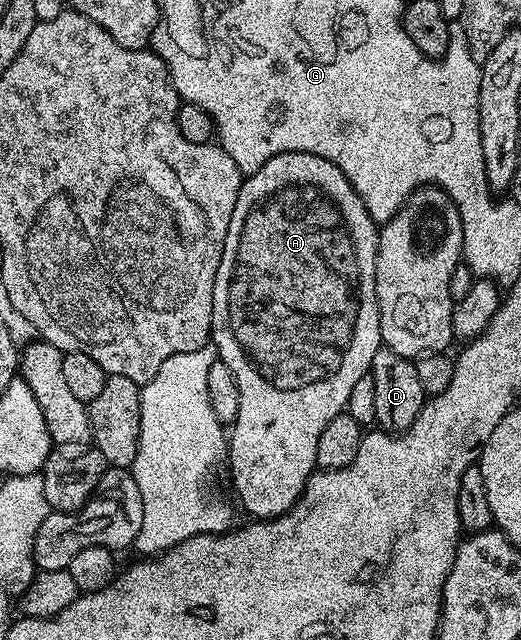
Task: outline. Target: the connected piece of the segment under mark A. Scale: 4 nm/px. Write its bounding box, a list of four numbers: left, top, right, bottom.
[210,153,382,520]

